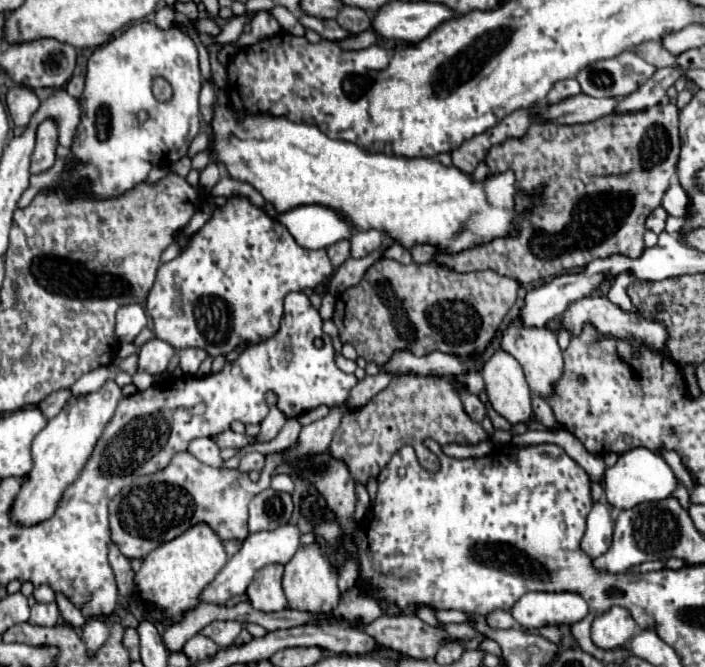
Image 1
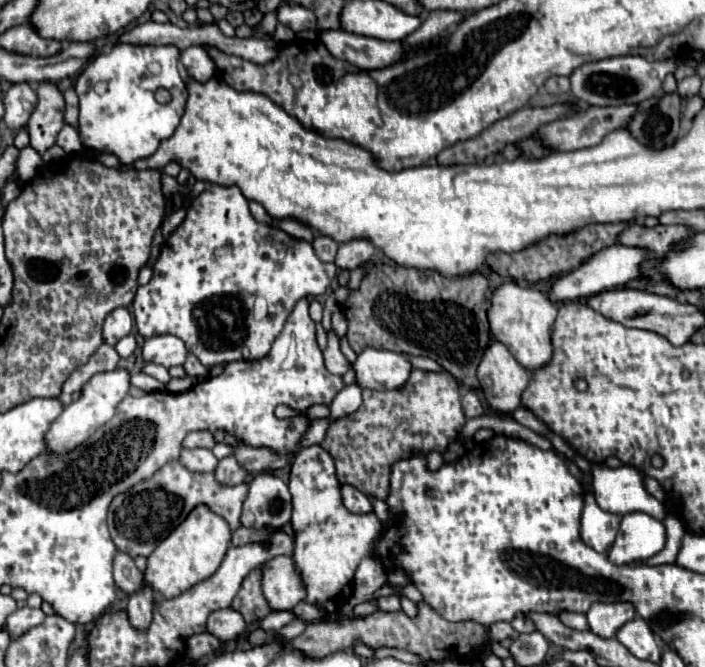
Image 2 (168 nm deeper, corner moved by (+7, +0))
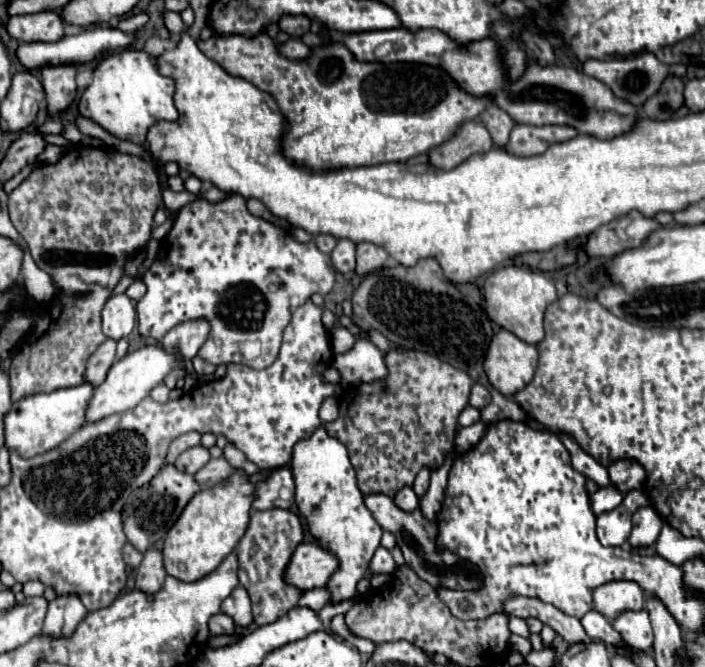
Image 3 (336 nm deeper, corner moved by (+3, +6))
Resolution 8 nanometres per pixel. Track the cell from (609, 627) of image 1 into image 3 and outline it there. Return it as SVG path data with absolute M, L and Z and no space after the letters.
M608 582L594 590L594 610L600 612L606 620L614 620L622 612L642 610L644 592L636 582Z

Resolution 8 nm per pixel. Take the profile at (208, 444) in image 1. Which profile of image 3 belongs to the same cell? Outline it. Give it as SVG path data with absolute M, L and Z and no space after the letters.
M196 446L196 448L188 448L184 450L178 460L174 462L174 466L180 472L188 472L188 474L196 474L200 468L204 468L204 464L208 464L210 460L210 452L204 446Z

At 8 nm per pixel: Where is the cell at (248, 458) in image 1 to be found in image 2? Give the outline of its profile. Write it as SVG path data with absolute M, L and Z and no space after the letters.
M228 456L228 458L222 458L214 470L214 476L220 484L224 486L236 486L236 484L242 484L244 478L246 478L246 470L236 462L236 458Z

